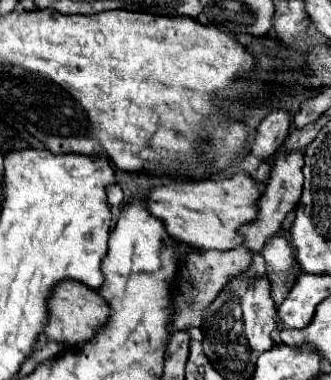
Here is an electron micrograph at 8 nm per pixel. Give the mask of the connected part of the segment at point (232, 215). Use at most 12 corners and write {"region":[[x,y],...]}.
{"region":[[240,171],[156,187],[148,207],[198,249],[244,243],[266,185]]}

